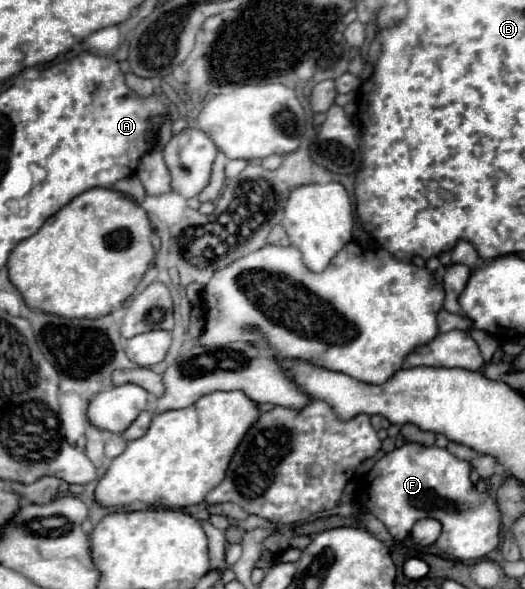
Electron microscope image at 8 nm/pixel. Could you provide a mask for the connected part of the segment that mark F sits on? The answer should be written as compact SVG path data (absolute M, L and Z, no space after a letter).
M404 443L386 453L368 473L364 507L388 527L396 543L408 537L416 521L432 517L442 525L442 533L436 541L440 551L461 562L482 559L500 543L500 509L488 491L474 493L468 471L470 463L454 457L448 449Z

